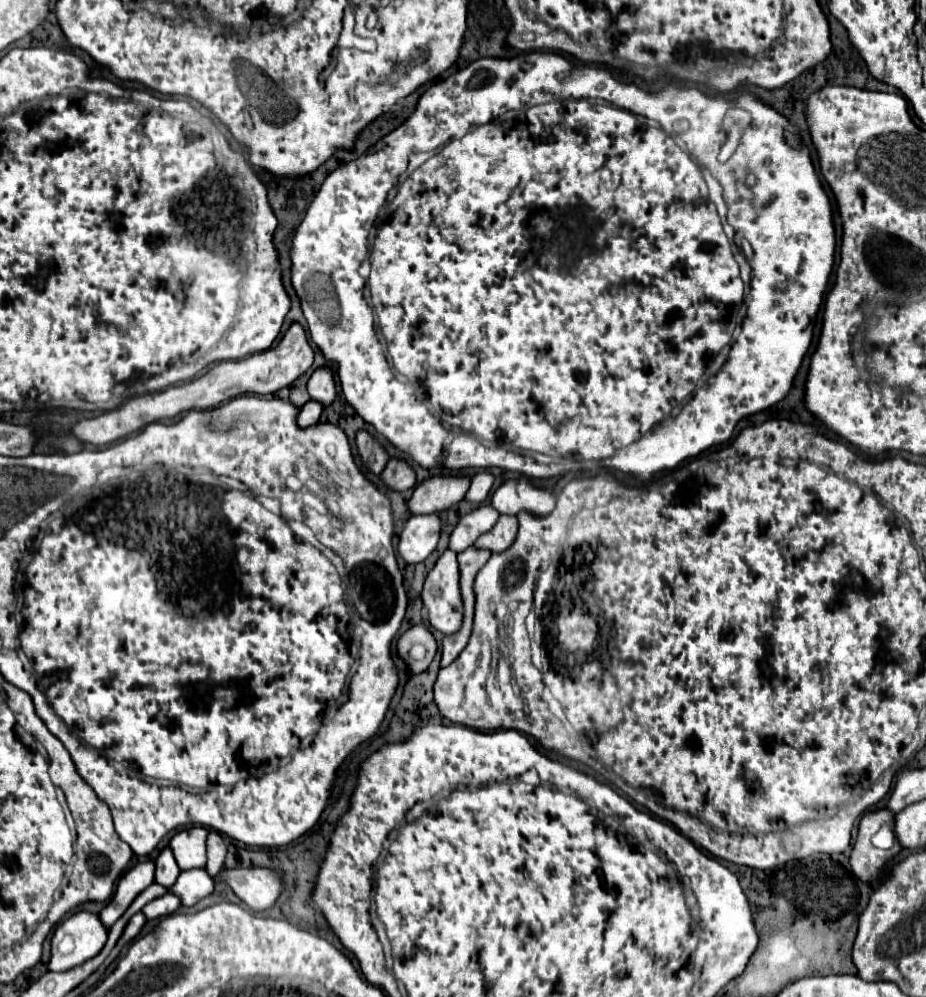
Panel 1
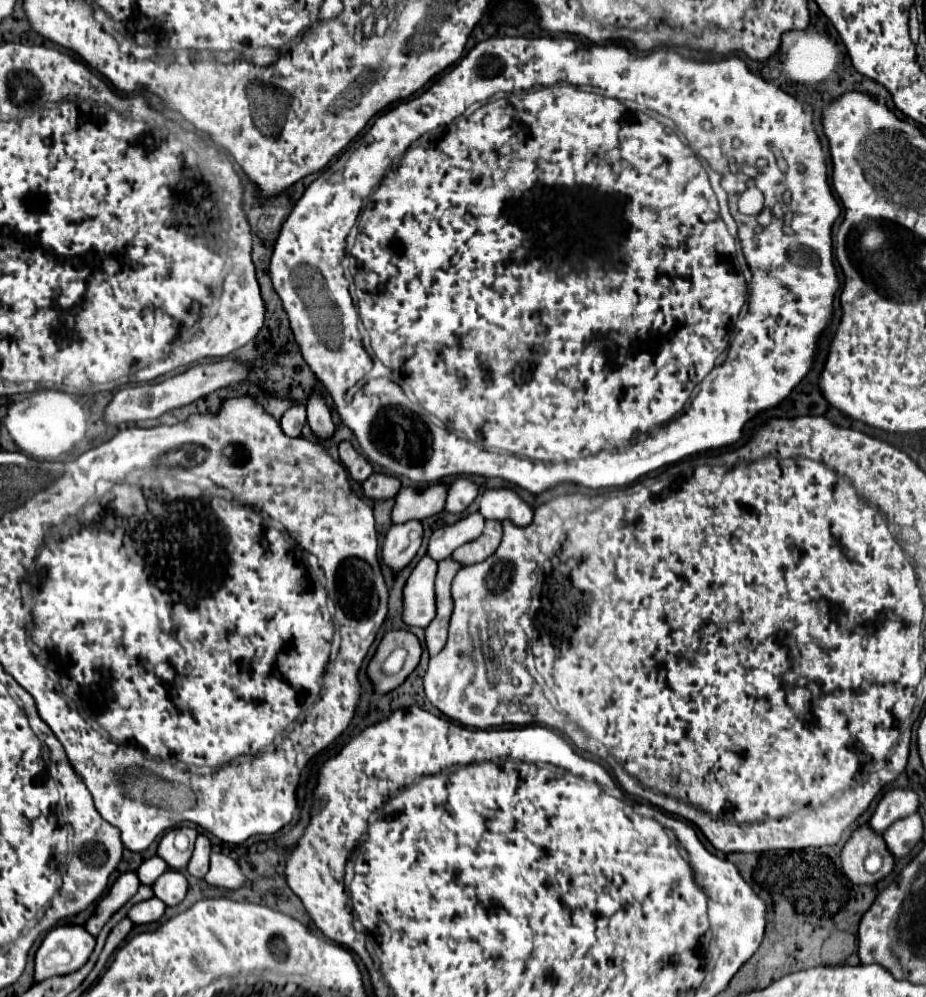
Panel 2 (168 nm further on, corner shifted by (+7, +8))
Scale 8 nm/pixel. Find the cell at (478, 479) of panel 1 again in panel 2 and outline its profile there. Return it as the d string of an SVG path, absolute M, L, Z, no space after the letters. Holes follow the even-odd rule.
M457 477L449 485L449 495L447 495L445 509L451 511L451 513L461 513L471 505L471 501L477 495L479 495L479 487L469 477Z

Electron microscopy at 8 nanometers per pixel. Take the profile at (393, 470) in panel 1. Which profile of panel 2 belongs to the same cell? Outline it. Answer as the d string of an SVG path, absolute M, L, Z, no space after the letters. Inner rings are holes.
M373 473L363 483L363 491L371 499L391 499L397 495L399 487L401 487L401 481L395 475L385 475L385 473Z

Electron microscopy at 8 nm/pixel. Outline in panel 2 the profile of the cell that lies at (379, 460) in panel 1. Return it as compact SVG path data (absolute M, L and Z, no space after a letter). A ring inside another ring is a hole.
M341 441L341 445L339 445L339 457L341 457L343 465L347 467L349 475L355 481L361 481L363 483L373 473L371 463L349 441Z

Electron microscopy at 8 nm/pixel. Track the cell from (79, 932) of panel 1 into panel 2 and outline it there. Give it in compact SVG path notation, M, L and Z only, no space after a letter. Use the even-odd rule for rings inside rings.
M83 925L53 927L35 955L35 981L67 975L83 967L95 947L95 937Z

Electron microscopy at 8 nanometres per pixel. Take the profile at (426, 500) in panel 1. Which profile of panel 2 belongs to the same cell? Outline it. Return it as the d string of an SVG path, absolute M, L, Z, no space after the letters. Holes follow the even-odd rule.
M433 483L427 489L401 487L395 497L391 519L393 523L405 523L411 519L423 521L425 517L441 513L445 509L445 501L447 501L445 483Z

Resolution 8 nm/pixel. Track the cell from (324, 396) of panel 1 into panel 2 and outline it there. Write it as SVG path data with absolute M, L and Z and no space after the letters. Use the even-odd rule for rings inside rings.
M311 391L309 399L307 399L307 421L309 421L311 429L315 431L317 439L327 439L333 435L335 427L333 427L331 413L329 413L329 407L327 407L321 391Z

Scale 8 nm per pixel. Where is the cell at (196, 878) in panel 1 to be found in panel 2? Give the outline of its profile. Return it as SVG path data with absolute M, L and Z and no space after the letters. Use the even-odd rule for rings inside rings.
M165 871L153 885L153 893L155 897L159 897L165 905L177 905L183 901L185 893L189 889L189 883L187 883L187 877L179 871Z

